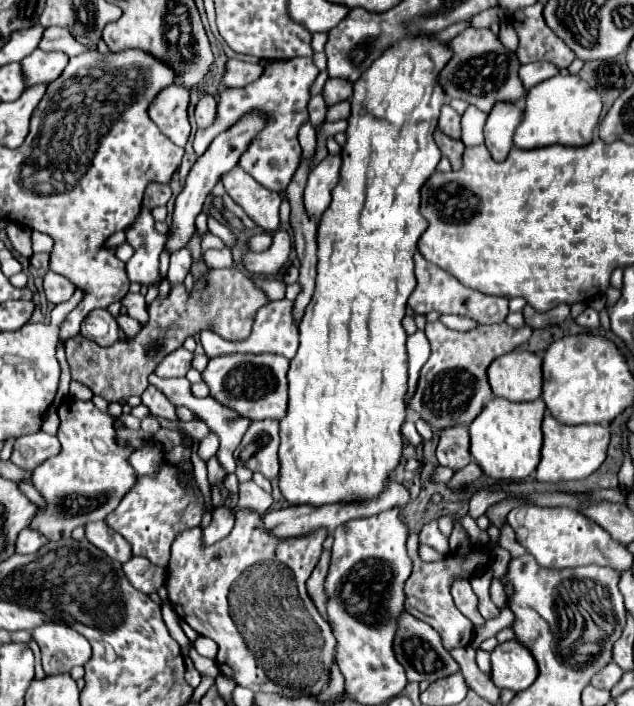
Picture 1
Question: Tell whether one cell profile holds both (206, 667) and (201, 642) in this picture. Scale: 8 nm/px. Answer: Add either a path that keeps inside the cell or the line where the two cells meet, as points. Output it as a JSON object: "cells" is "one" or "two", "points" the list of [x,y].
{"cells":"two","points":[[192,646],[196,649],[196,652],[200,654],[200,656],[215,660]]}

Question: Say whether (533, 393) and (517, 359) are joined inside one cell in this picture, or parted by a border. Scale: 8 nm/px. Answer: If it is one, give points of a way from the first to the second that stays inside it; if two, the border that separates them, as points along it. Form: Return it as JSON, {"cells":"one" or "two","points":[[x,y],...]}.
{"cells":"one","points":[[518,380]]}

